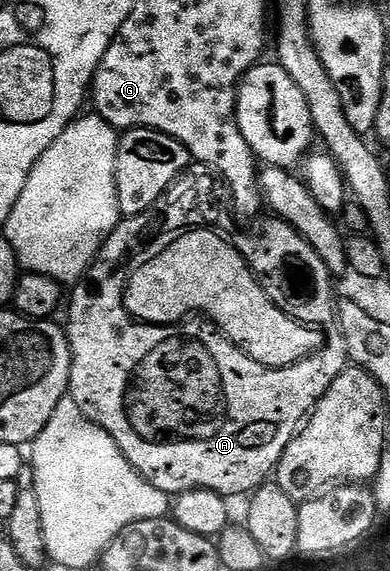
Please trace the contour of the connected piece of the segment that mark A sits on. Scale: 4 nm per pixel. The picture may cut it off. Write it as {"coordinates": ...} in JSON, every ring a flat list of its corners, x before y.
{"coordinates":[[99,256,90,264,86,275,73,285,74,297,71,300,69,297,68,300,70,313,67,314,66,320,64,319,66,336,70,340,69,399,74,400,76,406,80,406,80,410,92,423,99,424,111,436,120,446,124,456,128,458,130,465,147,482,171,497,177,498,183,492,191,492,201,488,209,492,219,492,224,498,242,495,245,497,247,494,253,494,261,484,267,483,275,475,284,450,288,450,294,437,302,431,308,417,313,413,315,406,322,401,324,394,332,386,332,382,336,382,336,378,340,378,340,374,345,372,350,364,348,342,344,342,342,329,337,326,331,327,331,332,325,333,322,348,313,352,308,358,304,358,292,366,266,368,248,354,240,351,215,324,205,318,187,318,177,324,143,324,141,320,134,319,127,310,125,290,124,277,120,276,108,262,102,262]]}

